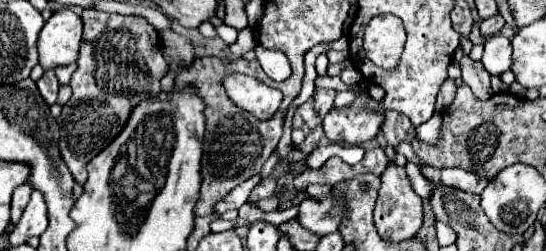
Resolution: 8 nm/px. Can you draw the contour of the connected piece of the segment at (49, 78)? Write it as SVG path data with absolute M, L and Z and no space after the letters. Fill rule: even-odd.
M47 71L47 73L37 81L37 87L39 87L41 97L43 97L49 105L53 105L55 99L57 99L57 91L59 91L59 81L57 81L55 73L53 73L53 71Z

